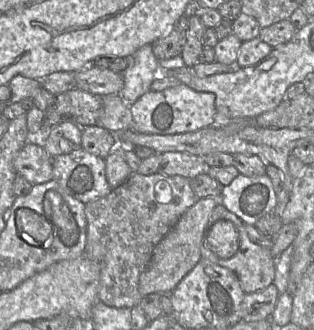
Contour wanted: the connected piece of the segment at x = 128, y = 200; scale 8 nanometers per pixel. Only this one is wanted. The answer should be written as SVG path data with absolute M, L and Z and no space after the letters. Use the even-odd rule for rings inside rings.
M158 172L152 175L132 173L123 184L113 189L107 196L85 205L87 239L84 256L100 265L99 301L111 307L129 309L140 303L143 296L138 289L139 278L148 266L154 248L197 200L199 199L193 192L188 178Z

